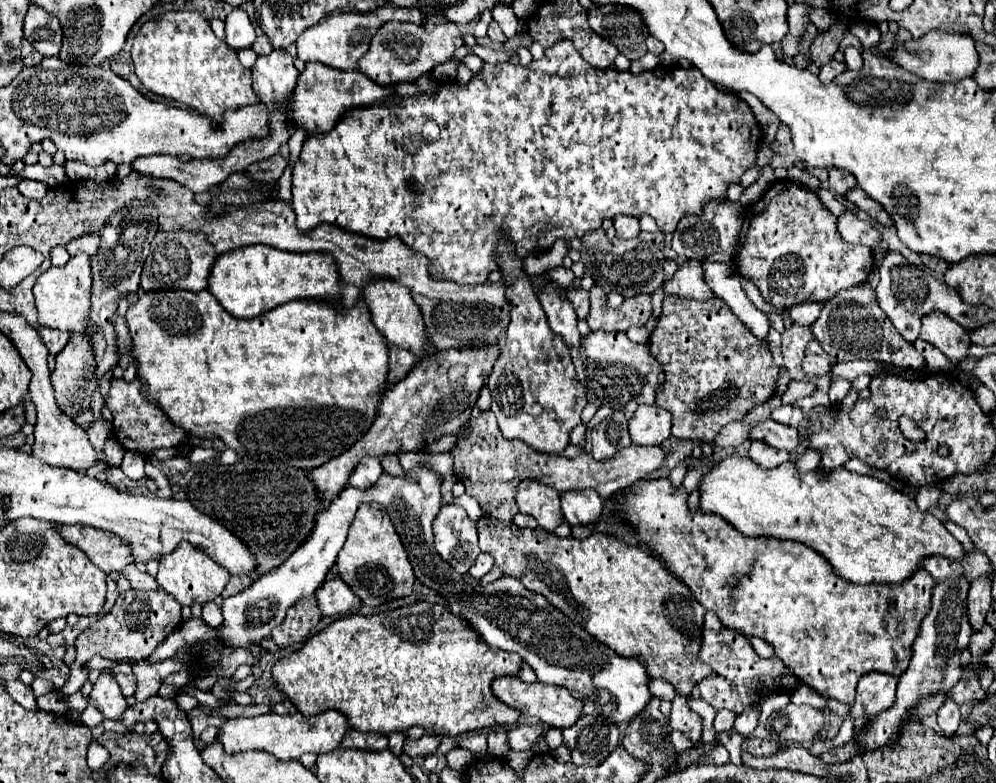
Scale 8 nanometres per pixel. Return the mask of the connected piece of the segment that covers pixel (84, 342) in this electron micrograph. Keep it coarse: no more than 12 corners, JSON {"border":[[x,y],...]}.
{"border":[[70,334],[56,356],[52,386],[74,418],[90,408],[90,334]]}

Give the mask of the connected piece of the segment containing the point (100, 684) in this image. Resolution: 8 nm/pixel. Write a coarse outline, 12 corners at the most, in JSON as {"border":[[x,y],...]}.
{"border":[[100,674],[88,696],[110,720],[126,710],[120,686]]}

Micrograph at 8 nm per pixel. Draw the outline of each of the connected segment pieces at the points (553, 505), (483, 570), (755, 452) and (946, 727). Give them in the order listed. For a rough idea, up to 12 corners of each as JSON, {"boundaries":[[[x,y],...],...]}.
{"boundaries":[[[520,482],[516,504],[540,528],[554,532],[564,518],[558,492]],[[480,554],[468,570],[472,578],[482,578],[494,566],[490,554]],[[752,442],[748,456],[764,468],[790,460],[790,452]],[[948,698],[938,710],[938,726],[952,738],[960,726],[960,708]]]}

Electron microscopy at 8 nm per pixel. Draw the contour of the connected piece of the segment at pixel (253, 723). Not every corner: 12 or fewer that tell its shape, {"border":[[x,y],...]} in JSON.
{"border":[[340,710],[228,720],[228,754],[280,760],[336,750],[350,726]]}

